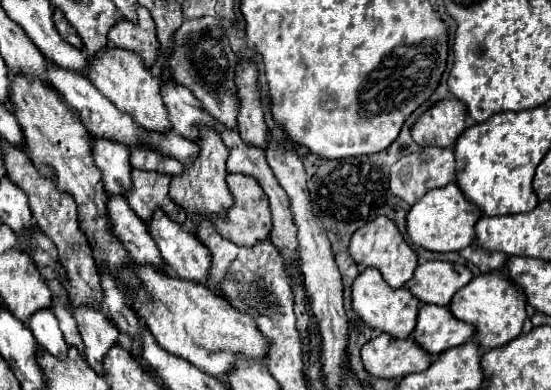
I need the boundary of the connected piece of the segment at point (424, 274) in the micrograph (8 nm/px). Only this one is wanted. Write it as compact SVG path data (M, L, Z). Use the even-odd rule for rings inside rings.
M426 262L420 264L414 272L414 278L406 284L406 288L422 302L448 306L452 296L466 286L472 278L472 272L462 264L452 262Z

